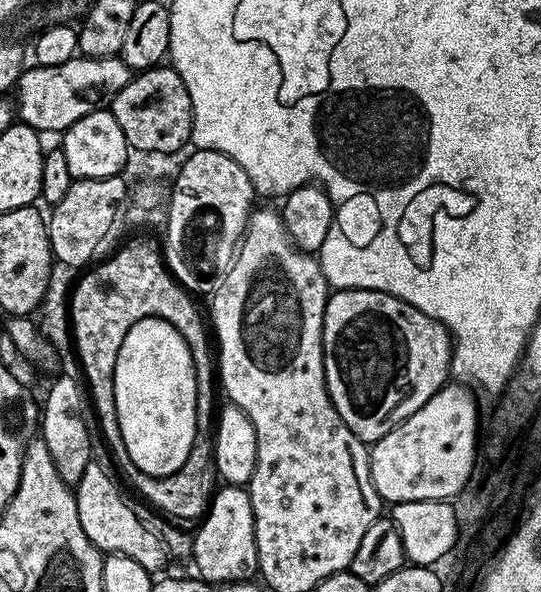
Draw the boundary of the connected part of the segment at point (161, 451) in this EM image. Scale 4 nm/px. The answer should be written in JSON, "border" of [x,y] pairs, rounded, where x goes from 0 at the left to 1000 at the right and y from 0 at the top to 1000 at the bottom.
{"border":[[[303,539],[255,541],[218,591],[209,645],[218,721],[240,777],[279,806],[329,797],[364,730],[360,615],[344,574]]]}

